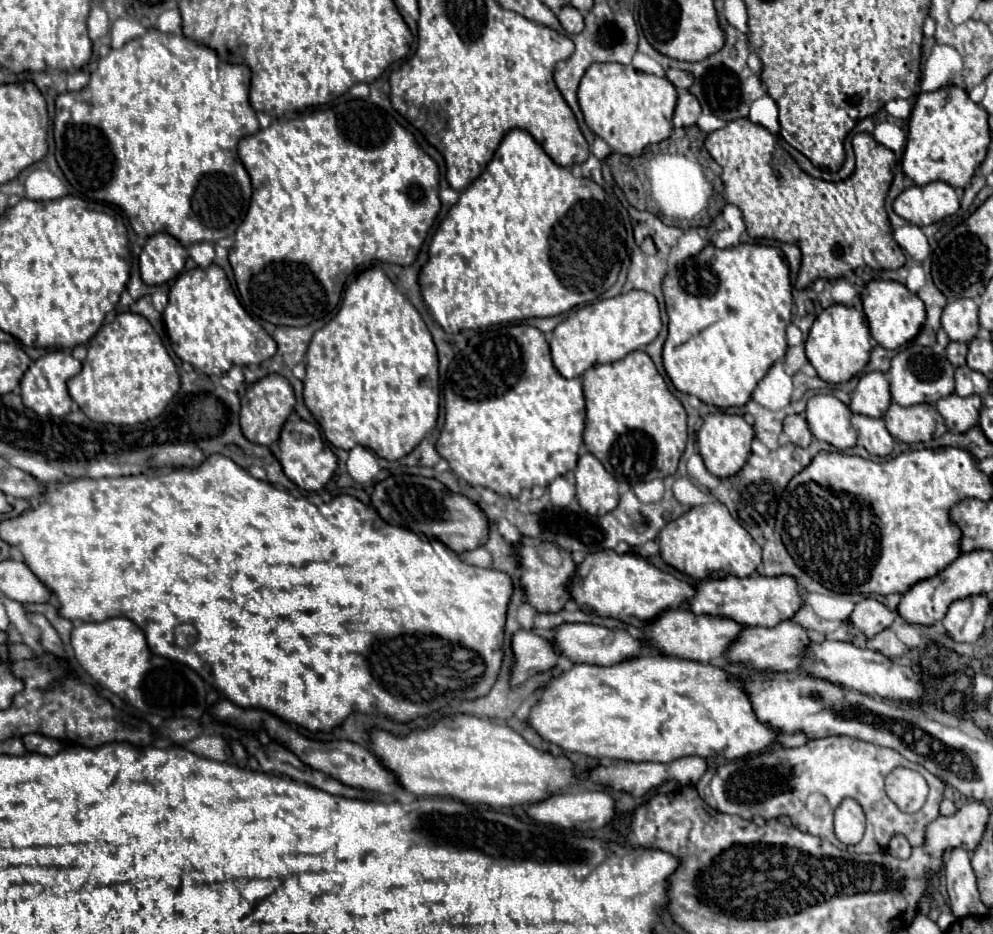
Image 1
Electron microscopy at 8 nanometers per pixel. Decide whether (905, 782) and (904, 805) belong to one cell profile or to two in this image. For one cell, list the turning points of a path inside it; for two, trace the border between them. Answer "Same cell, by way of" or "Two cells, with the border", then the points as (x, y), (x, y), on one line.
Same cell, by way of (902, 793)

